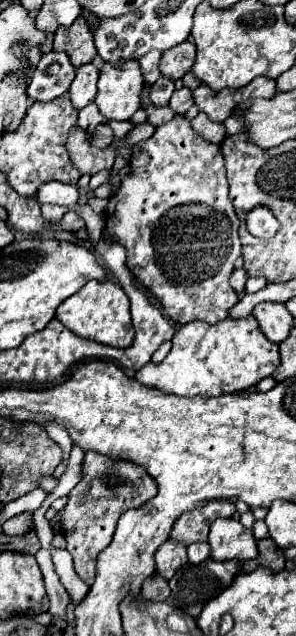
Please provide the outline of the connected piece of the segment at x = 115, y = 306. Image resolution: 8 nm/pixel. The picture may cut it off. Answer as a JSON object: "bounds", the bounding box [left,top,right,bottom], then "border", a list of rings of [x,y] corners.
{"bounds":[56,279,134,347],"border":[[[110,279],[88,281],[78,293],[68,297],[56,309],[56,317],[76,335],[100,341],[112,347],[128,347],[134,339],[134,327],[130,321],[130,303],[126,293]]]}

